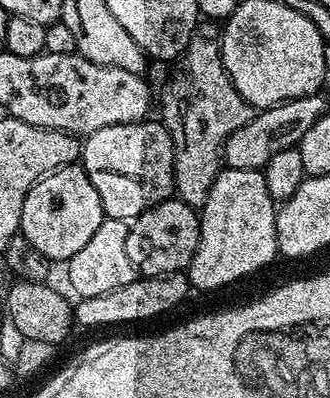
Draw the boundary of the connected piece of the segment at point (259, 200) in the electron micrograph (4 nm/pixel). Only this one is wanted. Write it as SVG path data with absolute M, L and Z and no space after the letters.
M246 168L221 169L220 175L206 196L206 204L199 211L200 243L186 271L188 281L200 290L220 290L231 282L240 282L247 274L256 274L263 266L268 266L278 258L275 238L277 203L272 201L270 188L266 188L263 170Z

